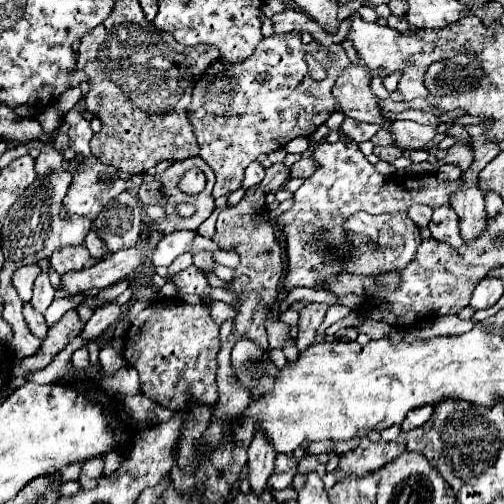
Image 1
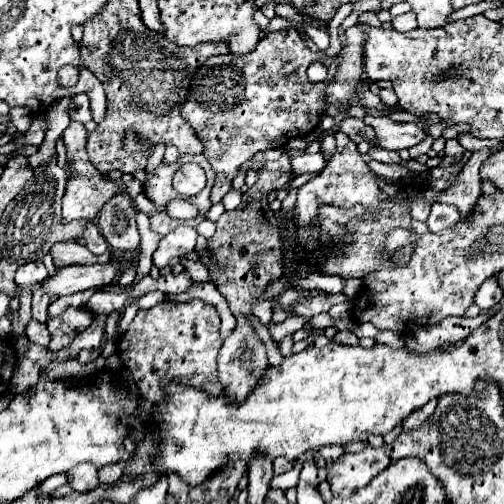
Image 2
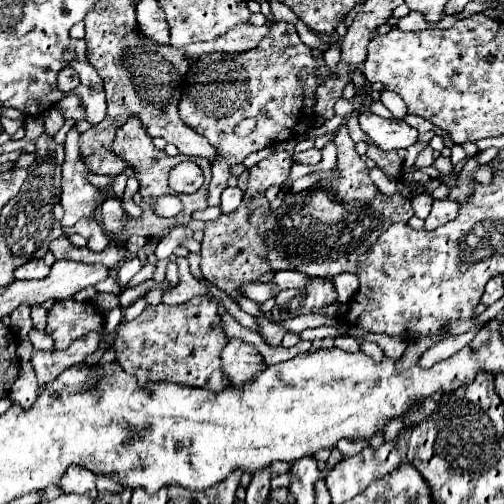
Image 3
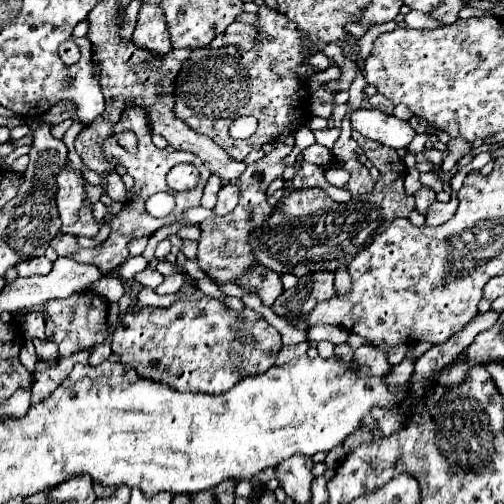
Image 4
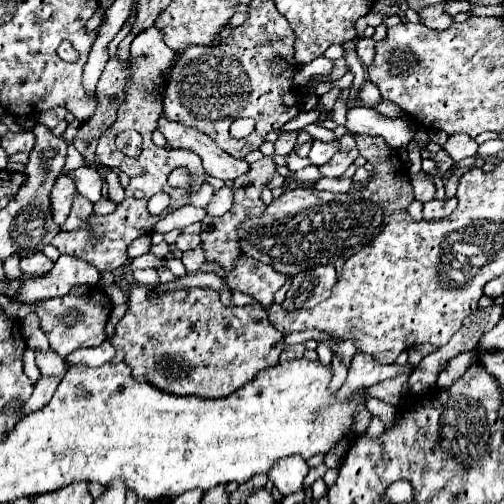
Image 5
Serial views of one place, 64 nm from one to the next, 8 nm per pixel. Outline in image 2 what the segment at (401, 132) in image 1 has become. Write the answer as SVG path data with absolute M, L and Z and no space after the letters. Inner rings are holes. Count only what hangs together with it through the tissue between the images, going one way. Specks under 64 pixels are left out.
M366 116L364 122L366 122L366 126L374 128L376 146L380 146L380 148L388 148L388 150L412 148L420 140L426 138L426 132L422 128L418 128L416 124L392 122L390 118L384 118L384 116Z

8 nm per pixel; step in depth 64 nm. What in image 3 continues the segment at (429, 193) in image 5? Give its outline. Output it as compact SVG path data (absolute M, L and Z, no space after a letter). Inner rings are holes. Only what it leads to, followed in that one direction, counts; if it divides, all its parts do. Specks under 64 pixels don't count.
M422 192L422 194L414 196L414 198L412 198L412 206L414 206L416 216L418 216L418 218L426 218L428 212L430 212L432 202L434 202L434 198L432 198L432 194L428 194L428 192Z

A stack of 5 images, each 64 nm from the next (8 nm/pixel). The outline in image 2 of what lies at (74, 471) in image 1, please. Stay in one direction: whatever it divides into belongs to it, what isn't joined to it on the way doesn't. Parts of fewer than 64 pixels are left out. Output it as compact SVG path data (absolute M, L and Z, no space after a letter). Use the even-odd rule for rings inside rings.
M66 473L51 476L39 485L37 495L40 497L45 494L52 494L57 488L67 483L68 476Z

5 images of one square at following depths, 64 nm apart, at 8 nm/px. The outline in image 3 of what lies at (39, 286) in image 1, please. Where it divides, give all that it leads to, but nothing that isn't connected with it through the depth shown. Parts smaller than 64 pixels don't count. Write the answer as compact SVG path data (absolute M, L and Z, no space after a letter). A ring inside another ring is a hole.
M32 306L32 328L36 330L46 328L46 308L44 306Z

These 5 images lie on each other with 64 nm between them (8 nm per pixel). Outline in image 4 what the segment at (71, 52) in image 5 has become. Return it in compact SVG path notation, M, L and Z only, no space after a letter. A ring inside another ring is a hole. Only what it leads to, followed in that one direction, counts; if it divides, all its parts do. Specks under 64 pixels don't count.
M72 39L66 40L60 45L58 54L66 65L72 65L80 58L79 49Z

